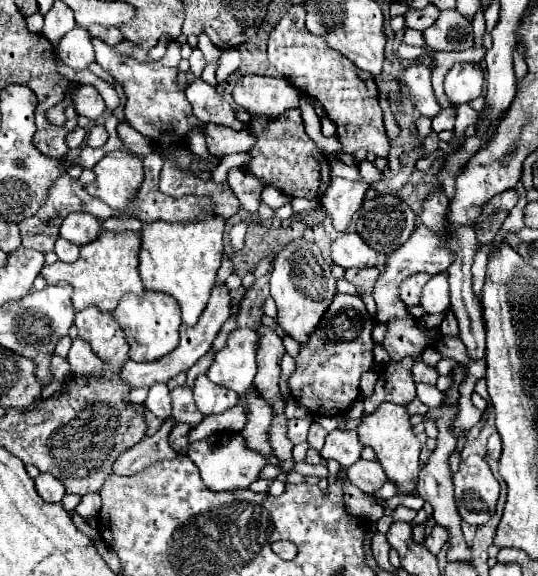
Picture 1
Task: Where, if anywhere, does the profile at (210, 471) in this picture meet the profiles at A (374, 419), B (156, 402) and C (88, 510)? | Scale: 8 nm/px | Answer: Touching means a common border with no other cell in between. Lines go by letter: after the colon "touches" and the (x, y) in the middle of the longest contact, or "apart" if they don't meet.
A: apart
B: apart
C: apart

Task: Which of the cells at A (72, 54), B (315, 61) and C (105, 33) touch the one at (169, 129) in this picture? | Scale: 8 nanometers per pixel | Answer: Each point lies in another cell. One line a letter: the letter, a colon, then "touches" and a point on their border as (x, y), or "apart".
A: touches (93, 48)
B: apart
C: touches (104, 41)

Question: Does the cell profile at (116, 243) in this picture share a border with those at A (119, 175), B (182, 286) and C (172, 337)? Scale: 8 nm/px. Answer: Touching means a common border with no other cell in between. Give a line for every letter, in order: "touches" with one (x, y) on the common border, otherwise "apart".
A: apart
B: touches (139, 261)
C: touches (125, 295)

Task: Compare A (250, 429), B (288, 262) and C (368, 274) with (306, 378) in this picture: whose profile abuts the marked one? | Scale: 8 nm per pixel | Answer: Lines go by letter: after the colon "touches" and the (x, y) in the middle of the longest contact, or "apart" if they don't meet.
A: apart
B: touches (320, 319)
C: touches (367, 311)

